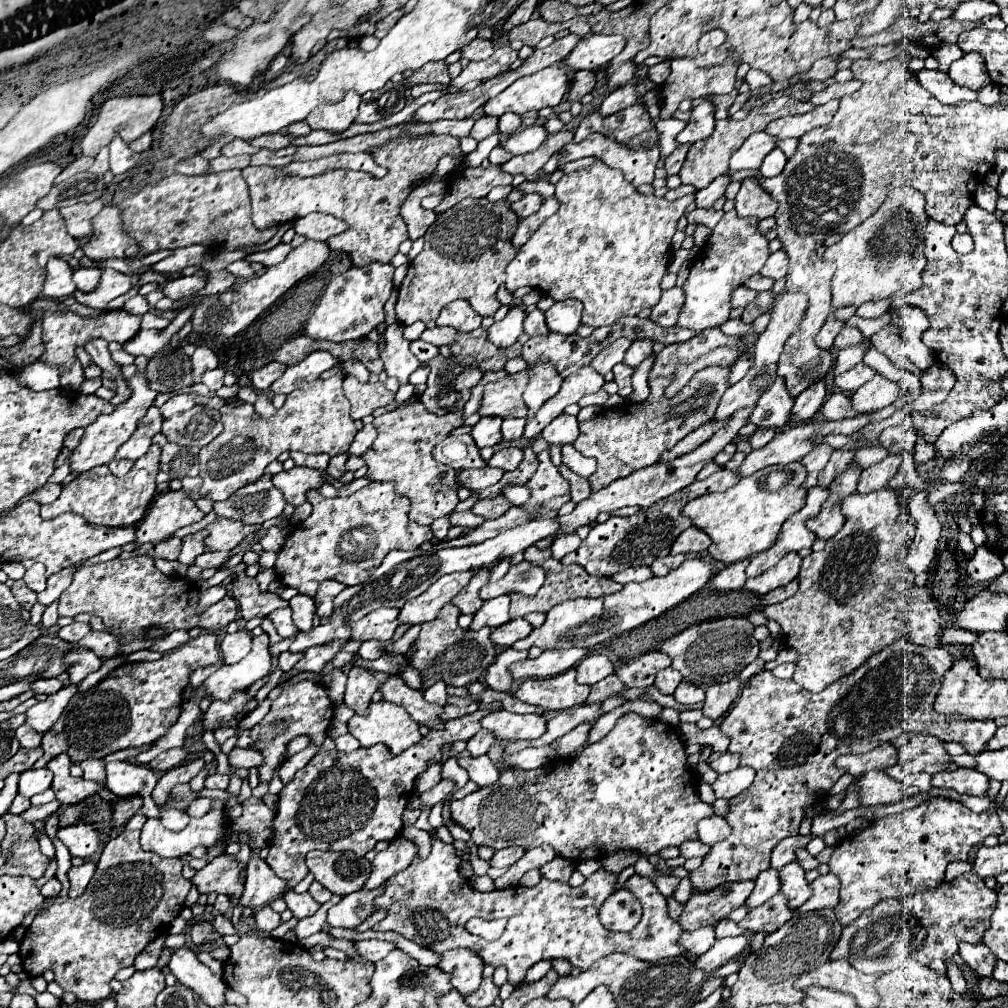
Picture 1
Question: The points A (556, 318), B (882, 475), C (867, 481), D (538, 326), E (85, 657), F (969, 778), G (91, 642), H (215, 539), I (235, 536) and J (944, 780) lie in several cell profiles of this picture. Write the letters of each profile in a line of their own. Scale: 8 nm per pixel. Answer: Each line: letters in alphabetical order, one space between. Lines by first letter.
A
B C
D
E
F J
G
H I

